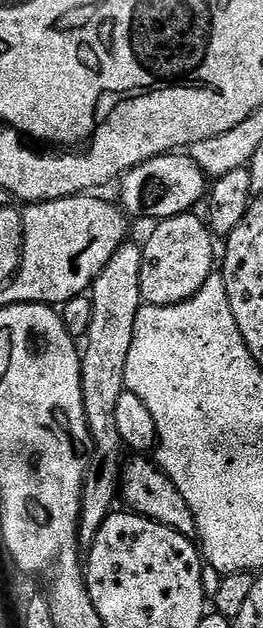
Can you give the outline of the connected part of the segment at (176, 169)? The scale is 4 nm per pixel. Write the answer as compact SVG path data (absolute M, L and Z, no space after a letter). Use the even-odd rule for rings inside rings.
M173 153L159 155L135 167L119 180L120 199L118 203L129 216L159 221L189 214L206 195L206 176L191 154ZM205 183L205 187L204 187ZM132 214L132 215L131 215Z

